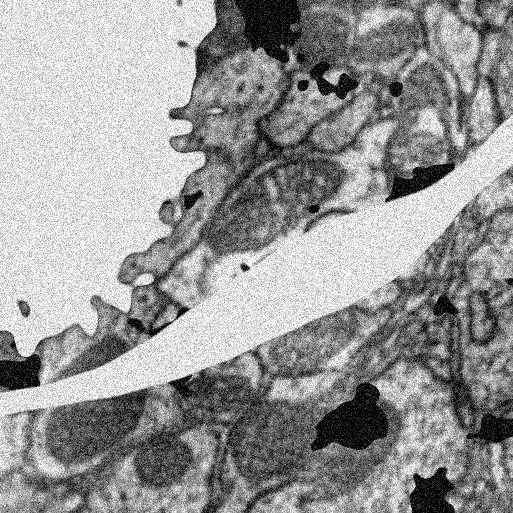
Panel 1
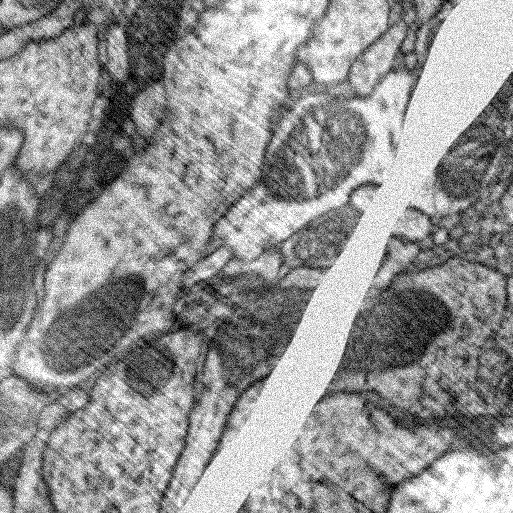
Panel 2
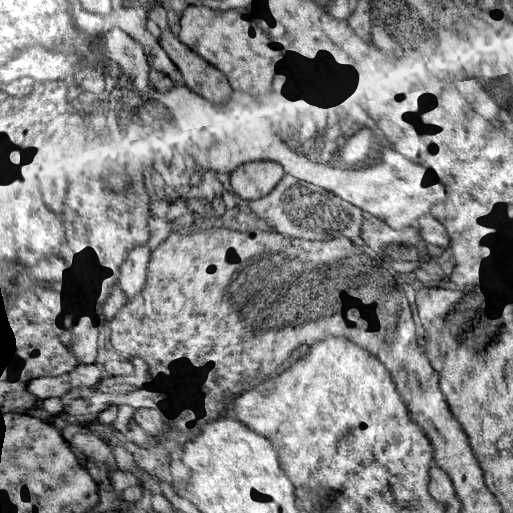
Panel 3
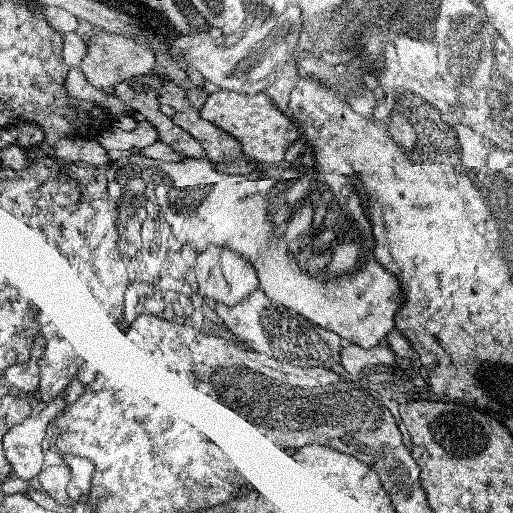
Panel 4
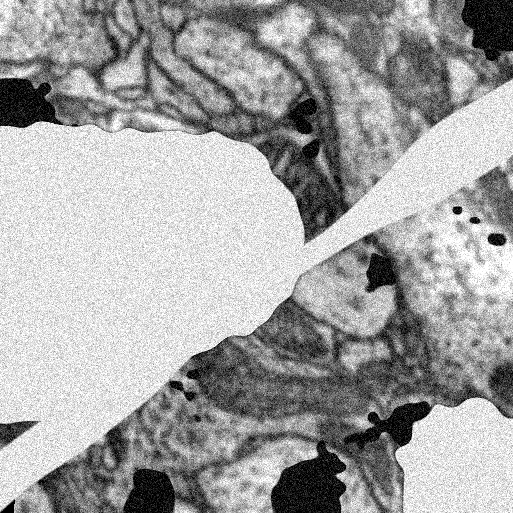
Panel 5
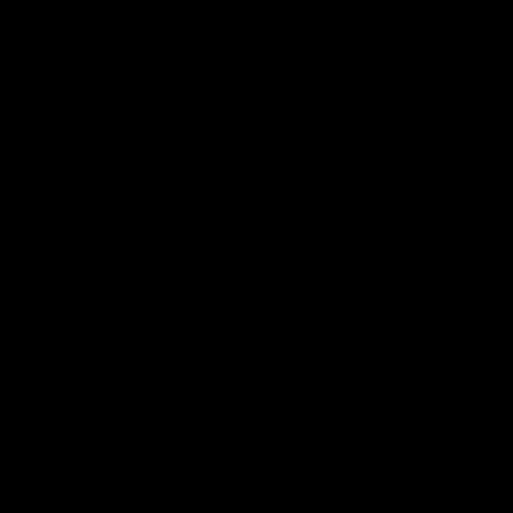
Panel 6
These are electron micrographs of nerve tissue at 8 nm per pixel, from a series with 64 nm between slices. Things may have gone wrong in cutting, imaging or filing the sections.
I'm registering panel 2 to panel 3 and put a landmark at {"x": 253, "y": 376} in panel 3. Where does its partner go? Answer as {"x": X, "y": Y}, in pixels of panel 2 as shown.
{"x": 414, "y": 413}

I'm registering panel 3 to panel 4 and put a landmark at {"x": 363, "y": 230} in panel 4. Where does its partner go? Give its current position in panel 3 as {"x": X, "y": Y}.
{"x": 371, "y": 125}

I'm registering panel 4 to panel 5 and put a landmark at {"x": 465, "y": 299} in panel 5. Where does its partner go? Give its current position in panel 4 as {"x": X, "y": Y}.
{"x": 450, "y": 318}

